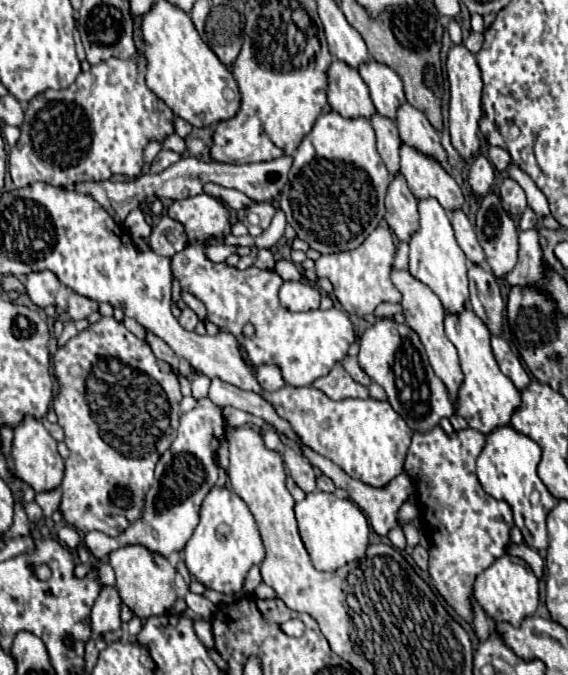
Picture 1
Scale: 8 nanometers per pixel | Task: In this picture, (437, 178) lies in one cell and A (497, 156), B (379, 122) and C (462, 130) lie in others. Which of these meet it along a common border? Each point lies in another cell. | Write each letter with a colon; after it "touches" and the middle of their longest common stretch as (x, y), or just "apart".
A: apart
B: touches (399, 157)
C: apart

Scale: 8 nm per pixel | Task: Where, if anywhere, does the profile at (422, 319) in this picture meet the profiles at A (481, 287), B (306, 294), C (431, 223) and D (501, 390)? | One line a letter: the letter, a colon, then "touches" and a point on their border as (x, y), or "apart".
A: apart
B: apart
C: touches (428, 287)
D: touches (457, 356)

